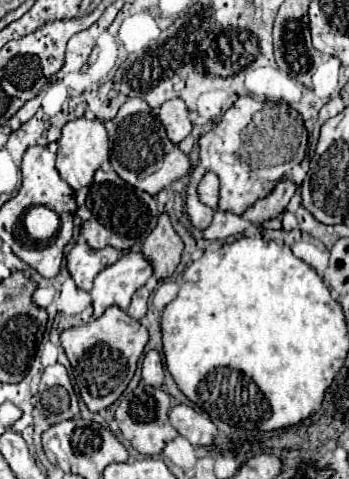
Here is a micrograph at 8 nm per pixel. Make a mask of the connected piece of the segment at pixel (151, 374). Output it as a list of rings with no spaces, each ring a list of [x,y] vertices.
[[[149,350],[143,360],[143,382],[147,386],[163,386],[163,362],[157,350]]]

